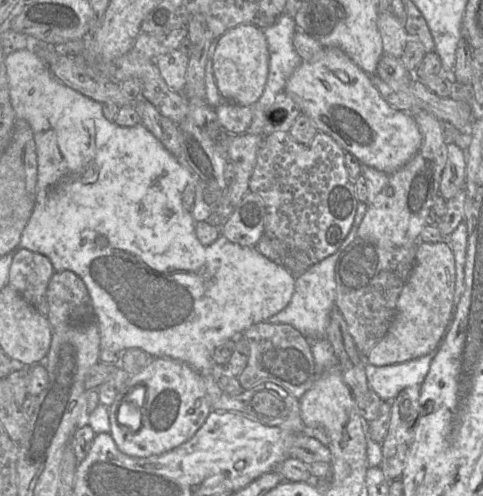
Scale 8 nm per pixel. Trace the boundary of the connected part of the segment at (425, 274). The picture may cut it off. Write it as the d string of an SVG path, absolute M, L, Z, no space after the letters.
M418 241L413 269L399 295L396 314L386 335L364 357L374 366L403 363L438 349L449 324L455 289L455 258L445 241Z

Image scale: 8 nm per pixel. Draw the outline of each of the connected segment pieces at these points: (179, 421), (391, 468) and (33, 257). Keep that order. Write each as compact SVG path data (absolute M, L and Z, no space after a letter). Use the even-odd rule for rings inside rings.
M152 358L139 373L131 375L108 410L110 435L116 446L122 453L137 458L160 455L188 441L212 411L201 375L186 363L167 358ZM136 385L145 386L146 396L141 426L132 430L120 423L130 406L127 394Z
M410 386L394 398L387 434L381 443L380 468L388 480L399 480L411 449L420 416L420 386Z
M27 249L17 250L9 271L9 285L40 314L47 317L47 289L54 275L51 261Z

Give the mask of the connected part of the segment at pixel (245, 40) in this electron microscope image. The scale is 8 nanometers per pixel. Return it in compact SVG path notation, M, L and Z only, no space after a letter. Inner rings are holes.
M253 24L238 25L215 42L213 72L225 102L253 105L261 97L268 77L269 52L265 34Z

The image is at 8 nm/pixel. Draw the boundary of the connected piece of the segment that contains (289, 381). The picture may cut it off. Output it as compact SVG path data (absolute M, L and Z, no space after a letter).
M259 322L247 328L242 336L249 345L247 364L237 377L244 390L258 382L269 381L282 386L295 398L300 399L312 386L317 376L310 340L294 327L284 323Z

